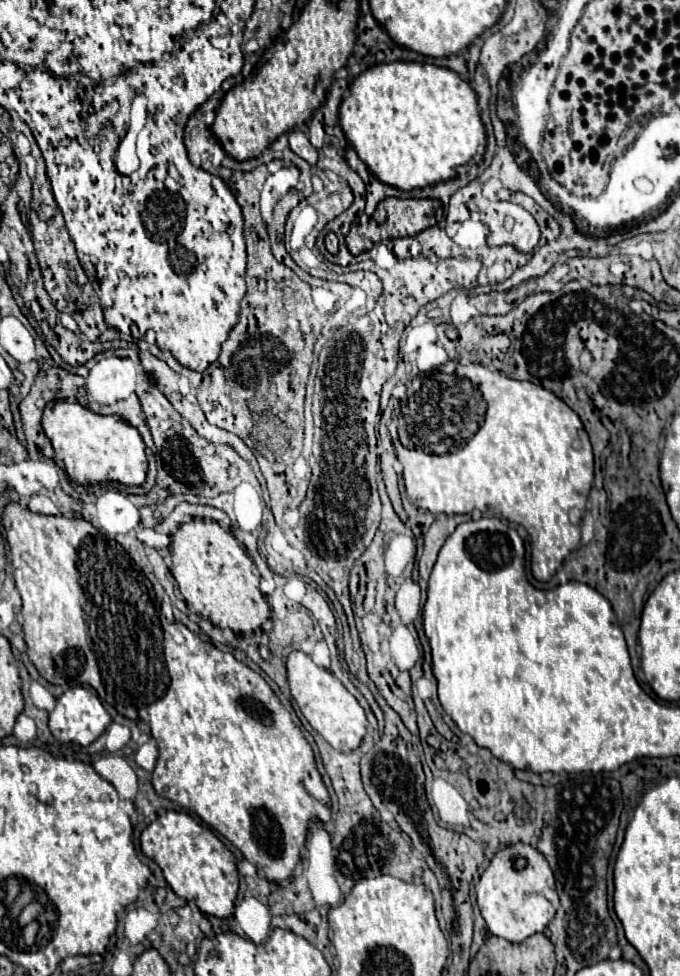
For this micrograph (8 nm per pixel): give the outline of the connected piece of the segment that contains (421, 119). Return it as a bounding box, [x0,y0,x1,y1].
[339,63,485,191]

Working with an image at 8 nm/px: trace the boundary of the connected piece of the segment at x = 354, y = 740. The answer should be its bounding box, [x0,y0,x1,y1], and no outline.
[287,651,367,751]

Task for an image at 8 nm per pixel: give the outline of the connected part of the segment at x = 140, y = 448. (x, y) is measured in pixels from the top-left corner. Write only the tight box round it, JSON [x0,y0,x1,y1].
[43,401,147,485]

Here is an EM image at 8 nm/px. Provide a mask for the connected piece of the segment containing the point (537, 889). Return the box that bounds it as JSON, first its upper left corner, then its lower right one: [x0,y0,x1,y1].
[475,843,560,943]

